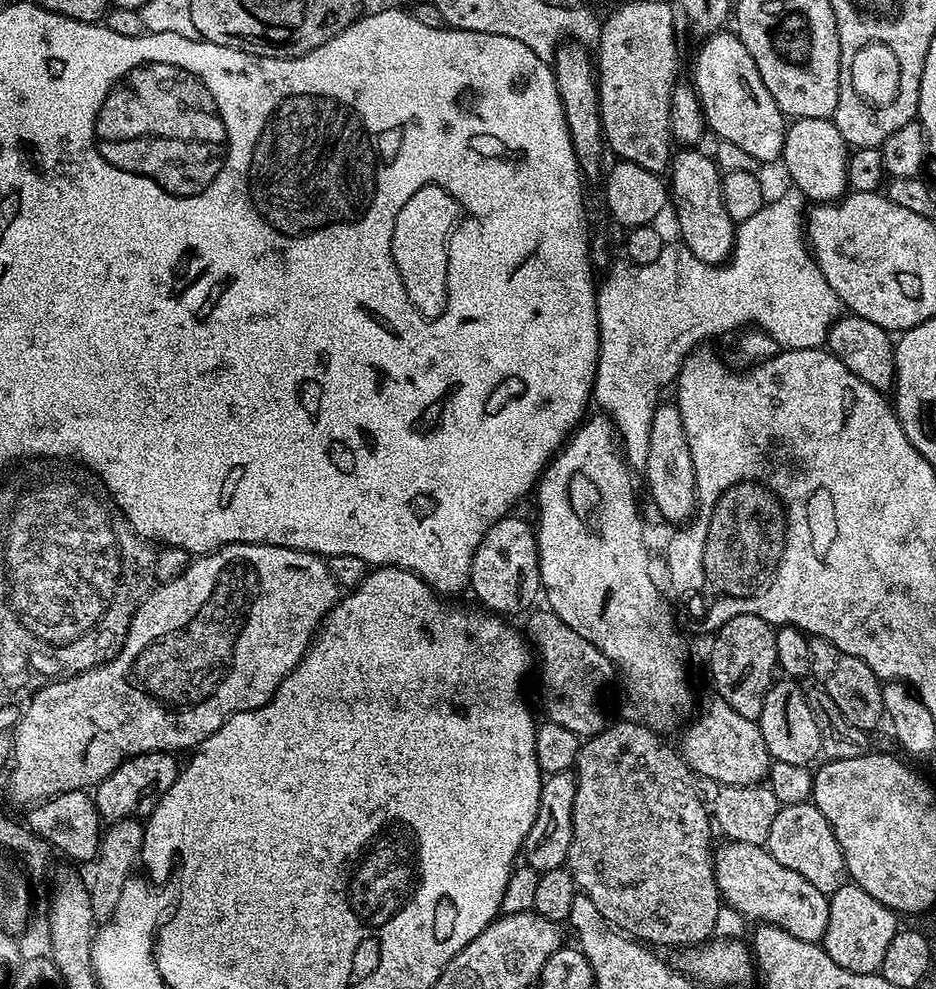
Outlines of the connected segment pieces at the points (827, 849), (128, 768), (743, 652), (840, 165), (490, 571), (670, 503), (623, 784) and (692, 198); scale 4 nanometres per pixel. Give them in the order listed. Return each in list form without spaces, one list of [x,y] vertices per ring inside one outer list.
[[[811,802],[783,805],[778,818],[774,818],[774,826],[770,826],[770,838],[766,847],[779,864],[802,874],[810,886],[815,886],[826,894],[838,891],[849,879],[842,846],[822,810],[818,810]]]
[[[147,752],[124,760],[102,783],[95,785],[94,799],[104,822],[135,818],[146,818],[154,806],[174,786],[178,771],[177,757],[170,752]]]
[[[738,614],[738,618],[730,618],[730,622],[716,629],[711,637],[713,640],[712,649],[708,652],[708,672],[716,686],[715,695],[730,702],[730,706],[734,706],[742,718],[759,721],[762,714],[764,695],[778,672],[775,637],[776,628],[754,614]]]
[[[802,118],[787,125],[782,165],[796,183],[793,184],[795,191],[809,201],[831,204],[849,191],[846,176],[849,155],[850,145],[842,138],[835,119]]]
[[[509,514],[494,522],[490,530],[486,530],[486,538],[478,542],[472,559],[470,592],[481,600],[479,603],[489,613],[499,614],[505,618],[516,618],[512,616],[518,615],[519,612],[527,613],[533,607],[531,604],[535,602],[536,596],[538,600],[542,589],[538,546],[531,523],[519,520],[516,514]]]
[[[657,403],[654,410],[654,422],[650,422],[650,454],[646,457],[646,466],[642,470],[642,476],[648,479],[648,492],[652,495],[652,500],[656,503],[656,508],[660,511],[660,516],[664,520],[669,520],[672,526],[680,526],[692,519],[696,514],[696,479],[694,478],[694,458],[690,458],[690,442],[686,442],[686,430],[682,430],[682,414],[677,410],[675,403]]]
[[[620,720],[617,724],[609,723],[597,736],[587,737],[586,742],[581,743],[574,769],[576,778],[574,814],[572,815],[572,837],[566,867],[568,873],[574,878],[577,889],[584,892],[586,898],[590,898],[590,902],[594,902],[598,914],[602,914],[602,918],[606,918],[613,928],[648,946],[657,946],[656,944],[702,945],[713,939],[718,922],[718,910],[722,906],[720,891],[716,885],[716,872],[712,868],[714,824],[710,819],[706,804],[700,801],[700,792],[696,789],[697,777],[688,767],[683,755],[677,749],[675,752],[662,740],[664,739],[643,722],[635,724],[632,720]]]
[[[688,146],[677,151],[670,161],[670,200],[676,204],[676,224],[680,227],[680,236],[683,247],[692,253],[693,260],[701,260],[707,264],[723,264],[732,255],[732,247],[736,245],[737,223],[726,214],[726,202],[722,198],[722,176],[718,171],[718,165],[711,155],[704,152],[696,152],[695,147]]]

